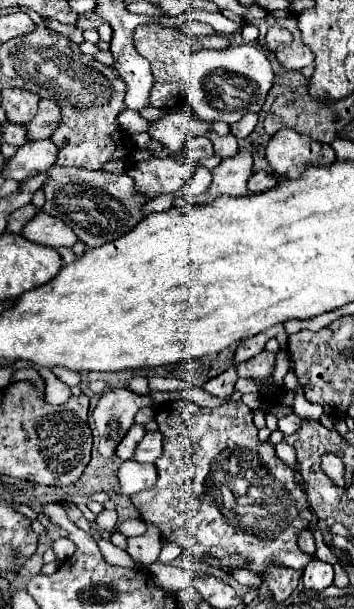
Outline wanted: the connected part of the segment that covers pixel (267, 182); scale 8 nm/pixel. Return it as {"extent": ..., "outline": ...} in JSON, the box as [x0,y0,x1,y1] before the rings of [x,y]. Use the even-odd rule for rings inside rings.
{"extent":[248,170,278,194],"outline":[[[262,170],[262,172],[254,174],[248,182],[250,182],[250,184],[248,184],[250,194],[260,194],[260,192],[272,190],[272,188],[278,184],[278,178],[272,176],[272,174],[264,174],[264,170]]]}

